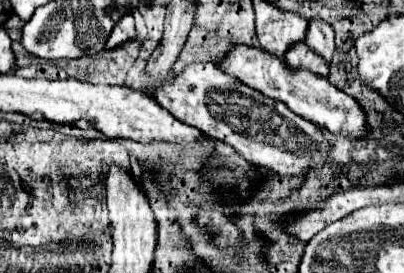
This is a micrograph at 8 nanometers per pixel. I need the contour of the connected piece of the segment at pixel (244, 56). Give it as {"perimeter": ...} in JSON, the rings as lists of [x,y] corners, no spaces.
{"perimeter":[[[233,44],[231,50],[225,54],[225,58],[221,58],[217,62],[217,66],[237,78],[239,82],[247,84],[253,90],[259,90],[261,94],[281,100],[283,104],[287,104],[295,114],[303,116],[305,120],[325,126],[329,132],[333,134],[343,134],[343,136],[351,136],[351,138],[359,138],[365,136],[365,114],[361,110],[361,106],[347,96],[345,92],[337,90],[327,78],[315,76],[305,68],[289,68],[285,64],[285,60],[265,52],[263,48],[253,48],[253,46],[245,46],[245,44]]]}

